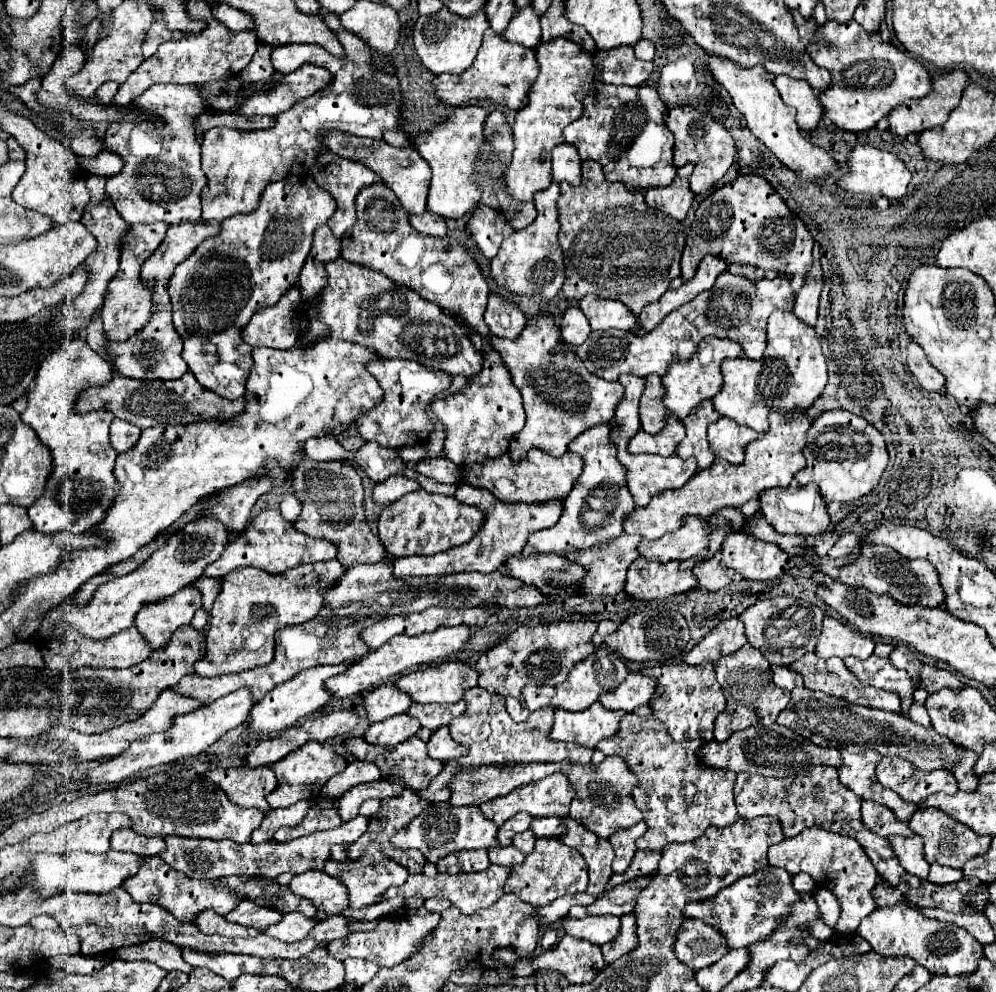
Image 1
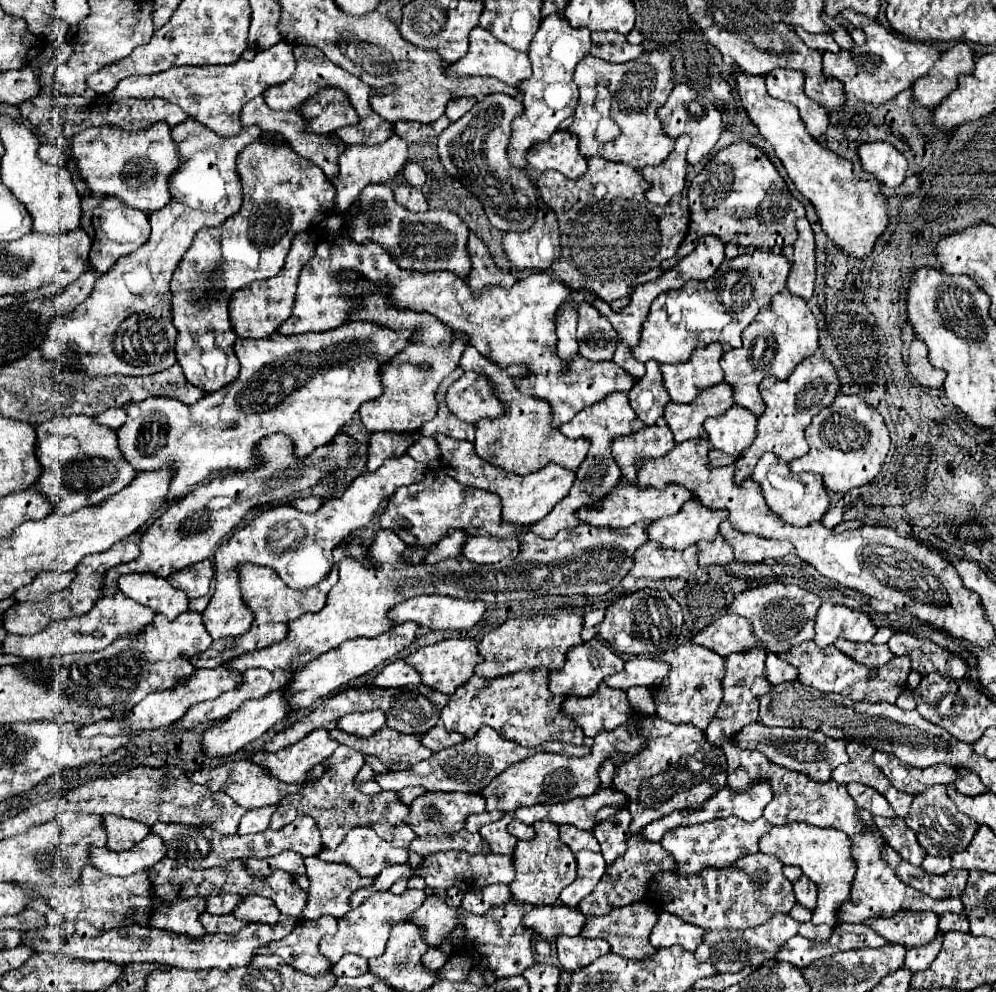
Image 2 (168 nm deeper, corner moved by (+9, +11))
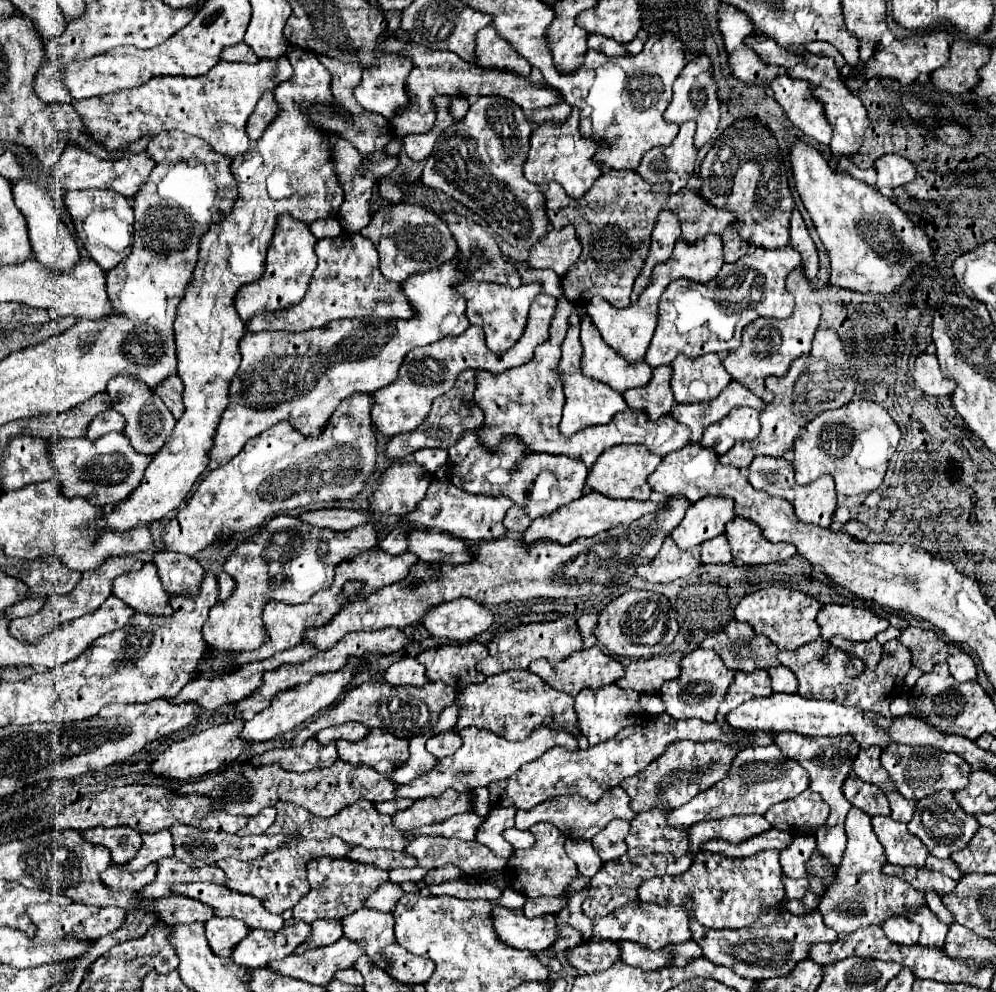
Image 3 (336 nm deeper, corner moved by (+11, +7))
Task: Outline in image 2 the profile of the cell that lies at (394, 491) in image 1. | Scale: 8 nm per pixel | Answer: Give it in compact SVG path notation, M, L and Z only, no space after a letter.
M403 454L387 460L375 472L361 474L341 498L329 498L315 514L303 514L293 506L277 506L261 512L249 526L237 530L227 542L223 542L223 546L219 546L215 554L217 590L203 612L203 622L211 638L235 638L251 630L253 612L239 594L241 564L273 568L277 576L281 576L281 580L293 590L305 590L319 584L333 568L333 548L353 530L367 526L375 518L379 506L387 502L399 486L421 482L425 478L425 470L425 464L421 466L421 462Z

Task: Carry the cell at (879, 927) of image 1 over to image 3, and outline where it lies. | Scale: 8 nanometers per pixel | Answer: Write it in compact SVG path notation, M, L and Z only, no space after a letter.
M889 918L885 924L883 924L883 932L885 936L891 940L891 942L897 942L897 944L905 944L905 946L911 946L911 944L917 944L917 938L921 934L921 928L915 924L915 922L909 922L907 918Z

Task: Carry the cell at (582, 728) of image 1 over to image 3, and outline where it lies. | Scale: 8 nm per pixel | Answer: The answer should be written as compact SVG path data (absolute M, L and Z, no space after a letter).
M615 684L603 686L597 690L597 694L593 690L581 690L575 696L575 712L579 718L581 734L589 740L589 744L593 746L605 742L609 738L615 738L621 728L633 724L633 690L621 690Z

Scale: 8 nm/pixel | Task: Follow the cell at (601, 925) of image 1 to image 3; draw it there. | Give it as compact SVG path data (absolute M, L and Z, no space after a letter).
M495 908L493 910L493 926L495 926L497 936L503 942L507 942L509 946L527 948L527 950L533 950L533 952L547 950L557 940L557 918L549 918L549 914L545 914L545 918L527 918L521 912L515 914L515 910Z

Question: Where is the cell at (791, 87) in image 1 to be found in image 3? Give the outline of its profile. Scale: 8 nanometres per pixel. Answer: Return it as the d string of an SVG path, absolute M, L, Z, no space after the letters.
M777 76L769 88L795 128L819 144L827 146L831 142L831 126L825 120L823 106L811 96L811 86L805 80Z

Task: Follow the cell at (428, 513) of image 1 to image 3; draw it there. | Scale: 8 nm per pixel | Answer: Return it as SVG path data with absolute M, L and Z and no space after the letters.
M433 478L425 498L417 504L417 510L405 514L401 518L401 528L395 528L387 534L387 538L379 544L387 554L403 554L407 552L407 538L405 534L413 528L427 528L427 530L439 530L439 532L449 532L457 538L463 538L467 542L491 542L497 538L505 536L505 526L503 518L505 512L509 510L511 500L505 496L479 496L479 494L469 494L463 492L461 488L453 486L447 478Z

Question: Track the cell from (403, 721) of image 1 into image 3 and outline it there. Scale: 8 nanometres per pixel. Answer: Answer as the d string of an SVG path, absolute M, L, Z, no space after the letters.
M345 722L341 726L331 726L331 728L325 728L317 734L317 740L321 744L327 744L331 740L349 740L349 742L357 742L361 738L365 738L365 734L369 734L369 726L361 724L361 722Z

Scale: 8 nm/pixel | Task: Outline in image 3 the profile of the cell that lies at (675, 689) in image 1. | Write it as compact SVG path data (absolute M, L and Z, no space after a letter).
M695 648L693 652L683 656L681 676L677 680L665 682L665 686L661 688L665 712L677 720L701 718L703 722L713 722L717 708L729 688L729 682L733 682L733 670L729 670L713 650Z

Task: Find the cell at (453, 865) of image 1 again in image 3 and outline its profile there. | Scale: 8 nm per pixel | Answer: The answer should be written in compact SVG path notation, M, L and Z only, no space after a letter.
M417 836L405 848L407 854L417 858L421 868L437 868L445 864L455 864L465 870L469 876L483 876L489 870L503 870L508 860L491 854L487 846L481 846L477 840L461 842L459 838L441 838L441 836Z

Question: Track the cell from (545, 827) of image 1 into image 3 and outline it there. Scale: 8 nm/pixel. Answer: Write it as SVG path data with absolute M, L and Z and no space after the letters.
M617 786L613 790L607 790L595 804L589 802L587 798L583 796L561 796L561 798L551 798L551 800L545 800L543 804L535 806L533 810L517 810L517 816L515 816L515 828L521 828L521 830L529 830L533 824L537 822L551 822L555 824L567 838L593 838L597 832L601 832L613 818L621 818L621 820L633 820L633 812L631 812L631 806L629 806L629 796L627 792Z

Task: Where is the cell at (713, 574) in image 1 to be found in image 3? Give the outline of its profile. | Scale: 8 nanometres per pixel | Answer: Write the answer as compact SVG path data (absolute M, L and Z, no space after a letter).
M717 536L717 538L711 538L709 542L701 544L701 562L703 564L727 564L731 560L733 560L733 556L731 556L725 536Z

